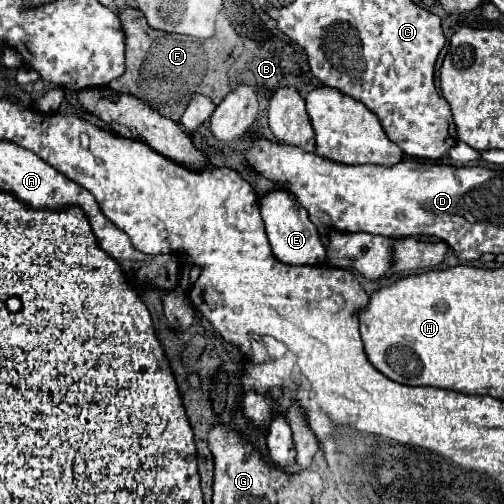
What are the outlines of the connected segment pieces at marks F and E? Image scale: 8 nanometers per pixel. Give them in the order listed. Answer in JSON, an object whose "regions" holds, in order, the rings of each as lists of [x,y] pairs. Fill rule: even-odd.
{"regions":[[[[122,6],[118,10],[118,18],[126,36],[126,72],[118,80],[112,80],[108,84],[112,90],[132,94],[138,100],[150,104],[150,108],[154,108],[162,116],[176,122],[196,94],[208,96],[214,104],[218,104],[228,94],[230,66],[226,58],[234,50],[240,50],[240,36],[234,32],[232,24],[224,14],[218,14],[216,34],[210,40],[154,30],[148,26],[144,12],[130,6]]],[[[274,188],[274,190],[266,192],[260,198],[260,214],[266,224],[272,252],[278,260],[282,260],[286,264],[324,264],[326,248],[320,240],[318,228],[310,222],[308,212],[298,204],[298,200],[294,196],[290,196],[282,188]]]]}

